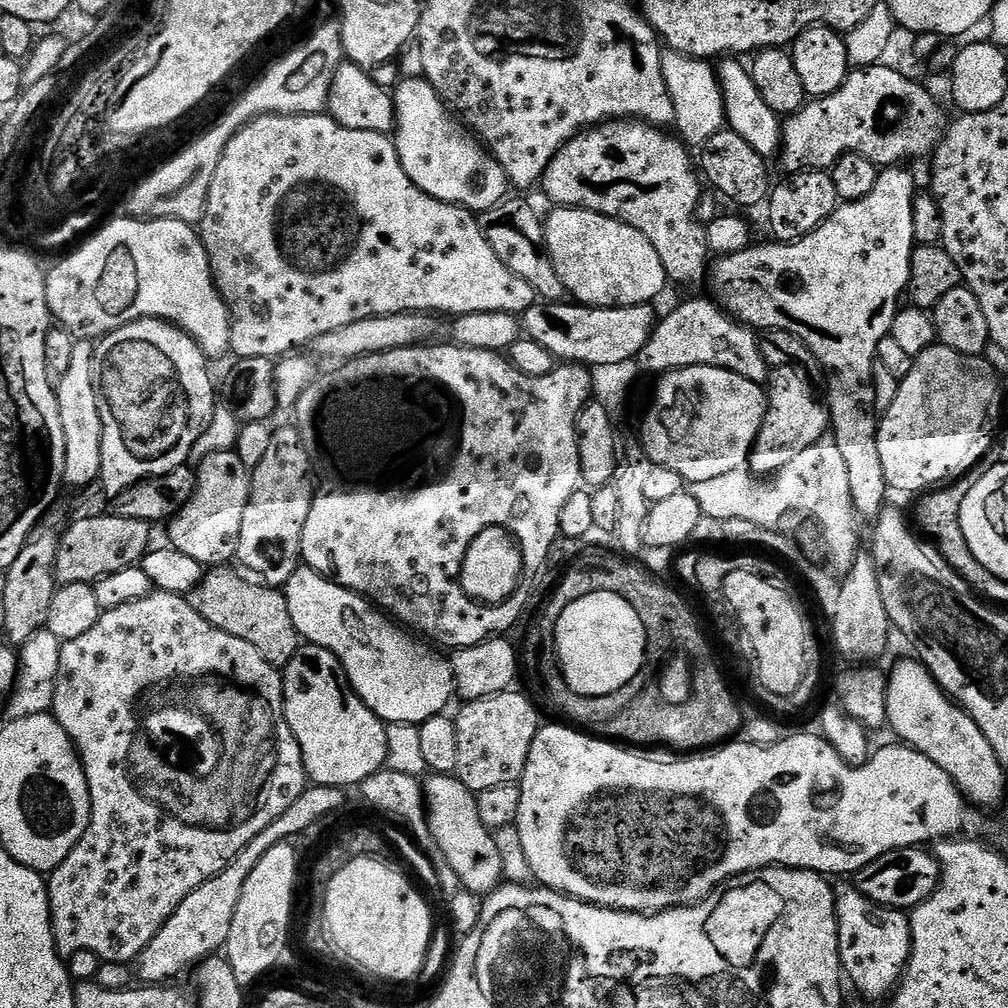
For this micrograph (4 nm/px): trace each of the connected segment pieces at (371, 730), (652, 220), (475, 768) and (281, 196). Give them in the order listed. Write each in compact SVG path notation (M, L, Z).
M305 643L282 669L284 717L302 750L313 785L351 789L388 763L386 725L352 689L339 658L322 646Z
M610 120L595 125L558 150L544 172L542 189L553 200L553 205L585 208L634 226L634 230L646 234L654 250L658 250L658 258L662 258L669 281L673 285L692 284L703 276L705 279L710 264L704 224L698 219L702 176L693 157L692 160L688 157L689 149L675 135L668 134L639 120Z
M509 690L490 698L469 700L463 705L460 716L455 717L458 766L454 775L474 793L494 790L494 786L517 783L524 773L530 746L542 727L542 721L537 705L516 691Z
M269 114L258 116L249 124L239 128L230 138L222 158L218 162L218 170L214 170L214 178L210 182L210 190L206 198L204 213L198 225L200 240L210 262L212 280L228 307L232 319L230 330L231 355L238 356L241 361L254 358L283 358L293 350L311 345L312 341L322 334L330 334L330 330L342 330L342 326L350 326L359 320L371 316L389 316L403 312L423 312L425 314L441 314L452 312L453 317L472 315L475 312L498 311L523 314L525 310L537 303L538 297L522 278L506 267L502 258L494 254L490 242L482 234L479 219L466 208L457 204L447 204L430 194L426 194L406 174L395 143L385 133L370 130L346 130L327 114L314 116L277 116Z

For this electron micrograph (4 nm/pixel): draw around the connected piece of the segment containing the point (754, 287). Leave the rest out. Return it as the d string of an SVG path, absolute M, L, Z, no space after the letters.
M888 166L877 175L874 182L874 190L866 194L866 198L858 198L841 203L818 230L806 234L800 240L790 240L787 242L771 242L772 244L757 243L751 248L742 250L742 254L730 254L729 256L719 257L711 265L710 280L712 276L712 292L717 304L728 313L729 316L737 319L742 324L748 325L753 330L782 330L794 334L812 353L816 359L817 365L822 369L823 375L832 372L832 375L826 378L828 385L828 408L832 411L832 432L834 437L834 448L842 454L849 467L860 468L860 464L865 464L867 468L876 464L878 459L878 442L876 441L876 429L878 427L878 416L874 411L876 408L876 395L872 385L872 365L877 363L878 356L876 351L880 348L880 343L886 340L886 337L892 331L892 323L898 311L898 305L901 303L900 295L903 297L908 291L908 279L910 278L910 266L912 265L912 249L917 247L914 238L914 198L918 191L916 180L910 173L904 169L904 166Z

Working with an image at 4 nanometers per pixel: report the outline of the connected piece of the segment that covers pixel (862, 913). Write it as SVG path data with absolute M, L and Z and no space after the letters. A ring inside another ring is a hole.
M848 886L836 892L836 925L840 966L847 983L856 984L868 1000L891 997L912 953L911 919L901 909L875 904L855 886Z

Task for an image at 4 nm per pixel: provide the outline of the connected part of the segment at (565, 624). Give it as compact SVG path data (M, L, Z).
M591 592L586 598L578 598L574 606L566 606L566 610L554 624L556 634L556 654L562 673L562 679L580 696L605 696L629 687L628 684L646 664L648 654L648 635L642 626L642 618L622 598L613 592Z

